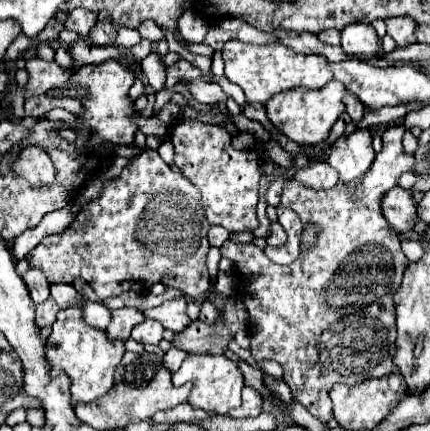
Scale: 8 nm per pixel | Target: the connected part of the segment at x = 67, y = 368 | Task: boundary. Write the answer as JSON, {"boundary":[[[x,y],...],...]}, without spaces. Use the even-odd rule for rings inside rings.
{"boundary":[[[71,305],[59,311],[57,321],[53,323],[53,331],[45,345],[45,355],[49,363],[49,377],[57,377],[61,373],[71,379],[71,403],[77,405],[81,401],[95,401],[109,393],[115,385],[115,369],[121,363],[125,347],[121,341],[109,341],[105,331],[89,327],[81,319],[81,309]]]}

